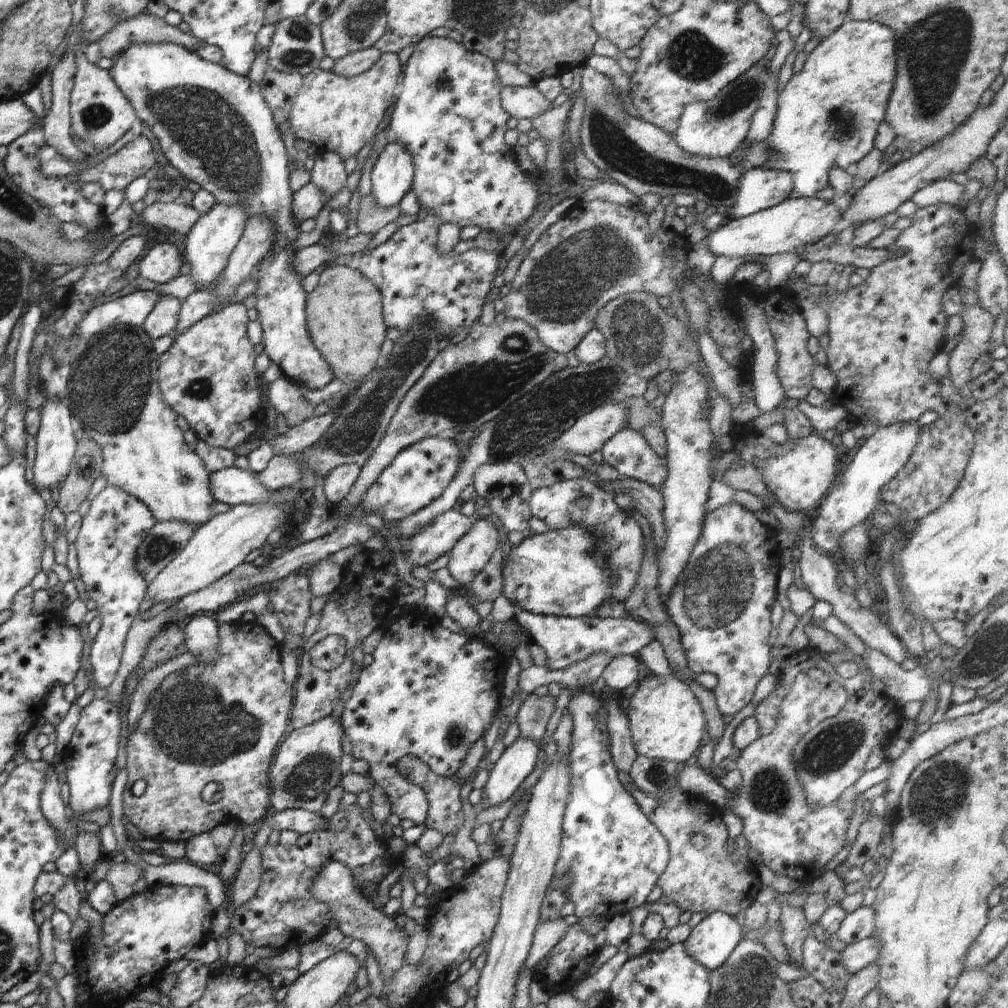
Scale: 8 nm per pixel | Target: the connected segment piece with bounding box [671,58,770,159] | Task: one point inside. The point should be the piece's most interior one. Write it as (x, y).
(715, 128)

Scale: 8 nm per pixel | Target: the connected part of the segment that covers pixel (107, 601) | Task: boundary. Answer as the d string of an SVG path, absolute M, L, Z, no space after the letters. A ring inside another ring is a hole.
M106 485L92 502L87 502L83 513L75 542L79 574L89 598L97 604L95 614L102 620L91 647L91 674L97 688L108 688L116 680L127 632L143 598L148 595L148 583L135 565L136 549L157 522L139 498L110 485Z

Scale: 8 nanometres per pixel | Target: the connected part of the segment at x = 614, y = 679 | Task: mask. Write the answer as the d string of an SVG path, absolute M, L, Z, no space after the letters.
M635 655L615 656L601 674L611 691L628 688L638 680L638 657Z

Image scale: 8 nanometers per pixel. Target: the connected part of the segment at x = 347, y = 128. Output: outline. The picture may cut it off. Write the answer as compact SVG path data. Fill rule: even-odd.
M382 53L372 68L355 77L341 77L332 71L312 69L303 77L300 92L294 99L289 120L296 138L315 144L319 153L332 151L345 161L355 154L364 155L379 127L382 126L384 112L395 103L402 73L400 60L394 53Z

